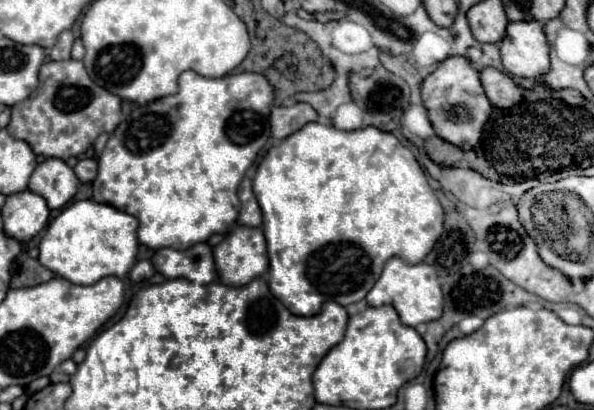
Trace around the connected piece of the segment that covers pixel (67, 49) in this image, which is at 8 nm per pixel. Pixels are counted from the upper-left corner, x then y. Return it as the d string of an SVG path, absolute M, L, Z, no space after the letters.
M65 30L61 36L59 36L59 42L49 50L49 58L51 60L67 60L71 58L71 48L73 48L73 34L71 30Z

